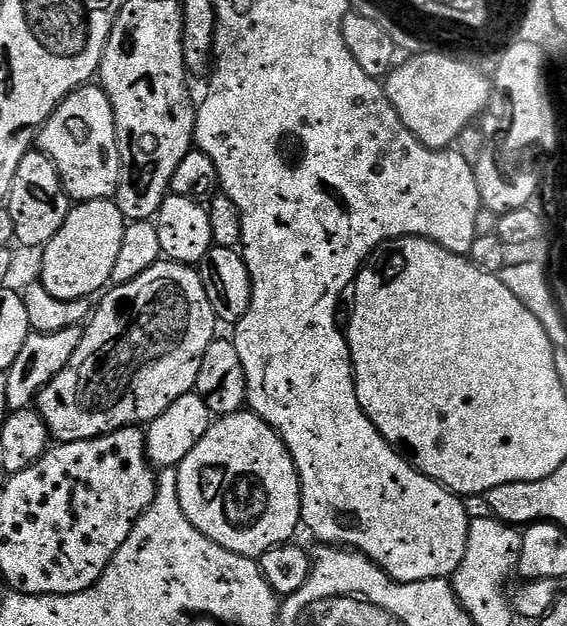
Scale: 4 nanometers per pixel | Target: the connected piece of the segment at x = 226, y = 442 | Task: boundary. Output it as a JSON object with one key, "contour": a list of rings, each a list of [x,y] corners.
{"contour":[[[251,411],[216,418],[195,447],[176,467],[177,494],[183,515],[207,539],[244,557],[260,558],[271,547],[294,540],[301,519],[301,480],[281,436]]]}

